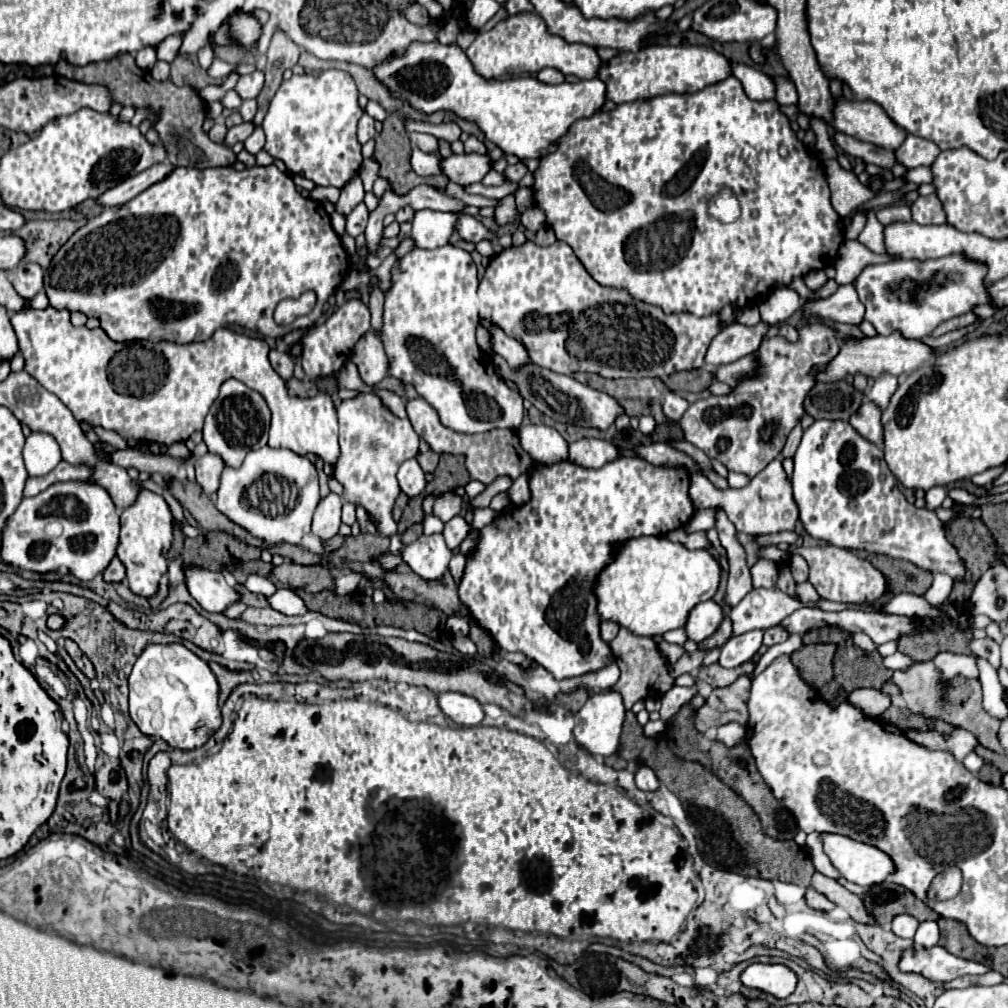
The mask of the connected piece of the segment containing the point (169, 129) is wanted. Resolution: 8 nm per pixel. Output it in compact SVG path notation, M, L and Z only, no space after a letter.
M134 56L126 58L114 58L114 62L96 62L90 66L70 66L66 62L58 62L54 68L60 76L84 82L84 84L100 84L114 94L114 102L122 106L150 106L150 110L160 112L160 120L156 122L156 130L160 134L160 142L166 146L168 152L168 162L174 166L196 166L196 168L214 168L214 166L234 166L236 164L236 154L232 148L210 142L208 134L202 132L202 124L206 118L206 104L202 106L202 100L196 96L196 92L190 86L174 86L172 80L156 82L150 72L140 70L134 64Z

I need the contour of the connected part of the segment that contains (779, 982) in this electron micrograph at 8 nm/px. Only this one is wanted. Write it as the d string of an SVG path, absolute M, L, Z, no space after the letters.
M750 964L742 976L740 976L742 984L748 988L756 988L762 992L768 992L776 998L788 998L796 984L798 984L798 976L784 964Z

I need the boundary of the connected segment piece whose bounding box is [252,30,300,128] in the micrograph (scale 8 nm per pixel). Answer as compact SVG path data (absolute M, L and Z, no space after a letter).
M276 30L274 32L274 38L272 38L272 44L268 48L268 64L266 64L266 86L262 90L262 94L256 98L258 100L258 112L252 120L252 124L258 128L262 126L262 120L266 116L266 110L270 106L270 100L274 98L280 82L282 82L282 72L286 68L292 68L298 58L300 58L300 46L296 42L292 42L286 32L282 30Z

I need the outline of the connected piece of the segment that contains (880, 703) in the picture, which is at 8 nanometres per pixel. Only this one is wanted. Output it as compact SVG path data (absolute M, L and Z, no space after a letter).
M860 688L860 690L854 690L848 698L850 704L858 706L864 714L872 716L872 718L878 718L882 712L886 712L892 704L890 696L880 692L880 690L874 690L874 688Z

